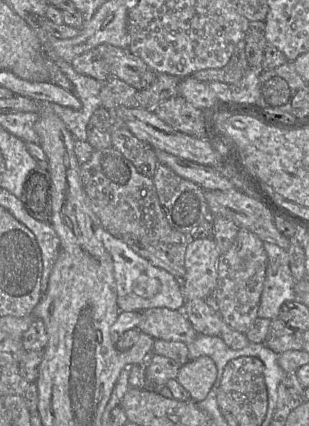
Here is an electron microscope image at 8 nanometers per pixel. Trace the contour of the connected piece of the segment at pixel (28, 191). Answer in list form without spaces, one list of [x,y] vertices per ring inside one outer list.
[[[39,165],[26,177],[21,200],[27,212],[35,219],[51,223],[52,180],[48,168]]]

